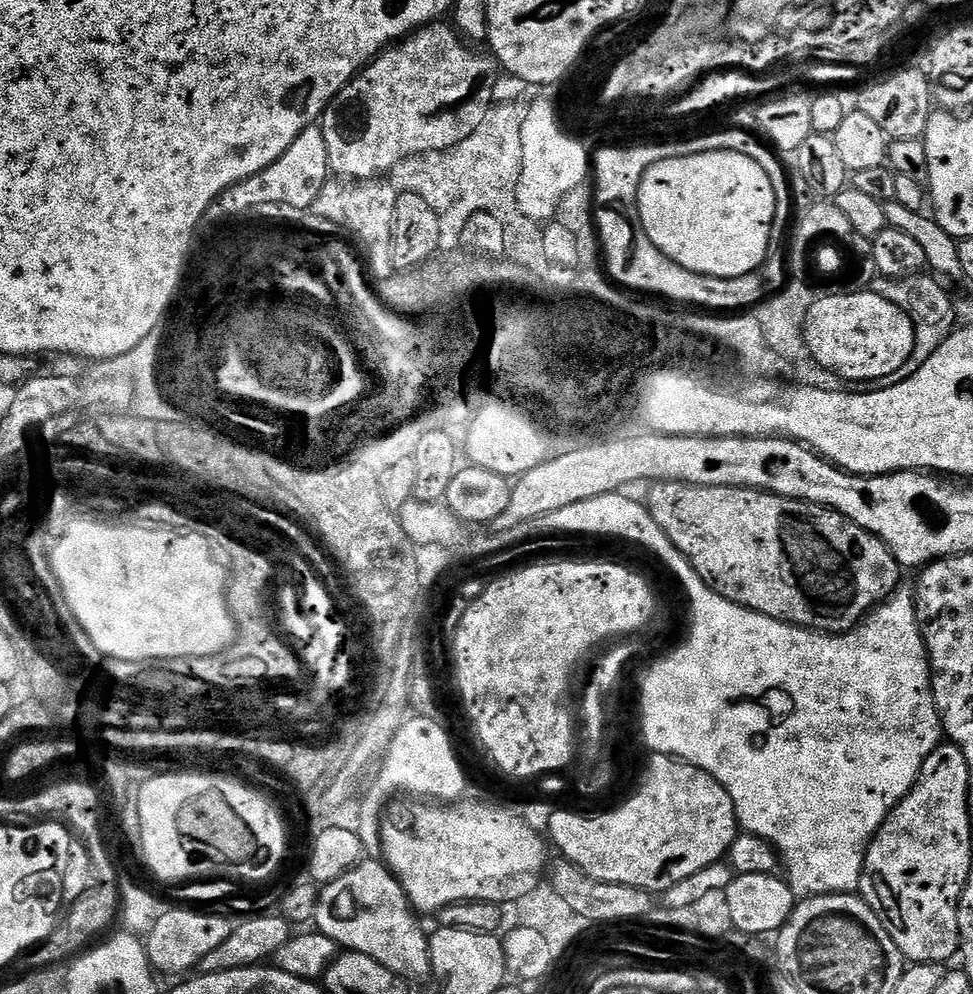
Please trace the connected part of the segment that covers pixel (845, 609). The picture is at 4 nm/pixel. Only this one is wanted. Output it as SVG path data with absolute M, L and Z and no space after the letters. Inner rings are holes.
M673 480L656 482L651 485L646 499L648 513L658 522L658 526L670 538L672 545L681 552L694 566L697 574L707 582L719 596L734 602L743 608L754 610L758 614L766 614L775 620L793 624L799 628L810 628L813 632L831 632L839 634L849 632L856 627L865 616L880 607L893 592L901 587L902 569L894 558L894 554L878 537L862 530L852 520L847 520L833 508L823 508L820 504L808 504L804 500L791 500L785 496L776 496L773 492L761 492L750 488L698 488L691 484L679 484Z

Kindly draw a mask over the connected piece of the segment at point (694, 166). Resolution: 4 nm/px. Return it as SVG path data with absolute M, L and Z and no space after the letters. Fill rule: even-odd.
M710 152L696 154L692 157L670 158L668 161L651 165L645 171L645 176L641 180L641 186L635 202L635 211L642 218L643 235L648 236L650 242L654 242L654 246L658 246L658 250L662 250L662 254L670 257L679 268L685 268L694 274L713 276L714 278L751 276L759 269L756 267L770 255L770 238L772 237L772 227L776 221L774 186L770 182L770 178L766 178L766 170L762 170L762 166L758 166L758 162L754 162L754 158L746 158L746 154L738 154L737 152Z

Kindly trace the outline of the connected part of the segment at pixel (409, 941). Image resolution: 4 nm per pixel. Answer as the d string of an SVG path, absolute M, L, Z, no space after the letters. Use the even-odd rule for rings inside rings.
M366 858L342 878L321 887L314 924L326 938L334 938L341 949L366 954L396 976L413 978L427 977L432 971L429 933L424 932L419 919L387 864Z

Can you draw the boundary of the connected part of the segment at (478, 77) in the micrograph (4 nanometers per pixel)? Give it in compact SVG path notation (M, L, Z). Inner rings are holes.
M448 22L425 24L423 28L416 29L416 31L403 42L385 48L375 60L367 64L365 68L334 97L328 109L324 112L322 127L324 137L326 138L326 154L328 155L329 169L331 169L335 175L336 172L340 175L337 177L347 178L352 182L372 182L377 178L387 177L393 168L398 167L404 160L409 160L412 156L424 156L427 152L432 151L447 152L449 148L457 146L458 143L473 136L482 126L486 114L492 109L492 105L496 99L496 81L502 72L500 65L496 63L495 56L489 54L487 51L484 51L485 53L480 51L484 50L477 50L475 47L465 43L458 35L455 27Z

